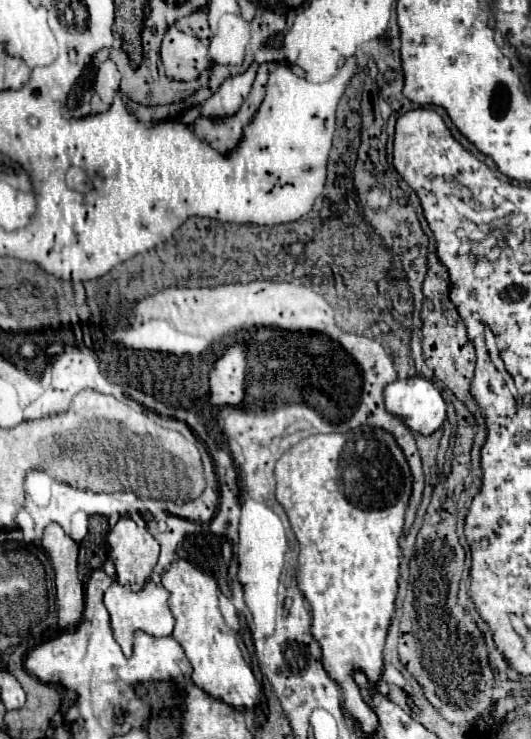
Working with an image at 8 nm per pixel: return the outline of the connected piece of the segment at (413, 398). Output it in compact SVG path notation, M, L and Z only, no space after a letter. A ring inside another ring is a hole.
M419 375L389 383L385 387L385 409L421 435L431 435L445 421L445 401L439 389Z

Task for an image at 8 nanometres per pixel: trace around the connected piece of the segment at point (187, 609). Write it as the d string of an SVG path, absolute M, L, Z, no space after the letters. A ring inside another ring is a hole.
M179 559L163 573L161 583L169 591L169 607L177 621L173 639L179 641L189 663L193 665L193 683L227 705L253 711L259 705L261 689L253 677L251 667L245 663L241 649L237 647L233 631L223 621L219 611L217 581L211 575L195 569L189 561Z

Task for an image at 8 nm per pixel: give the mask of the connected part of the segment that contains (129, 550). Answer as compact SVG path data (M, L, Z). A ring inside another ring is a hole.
M129 517L117 521L109 531L107 541L109 557L115 563L117 583L141 589L157 563L159 543L145 527L139 527Z

